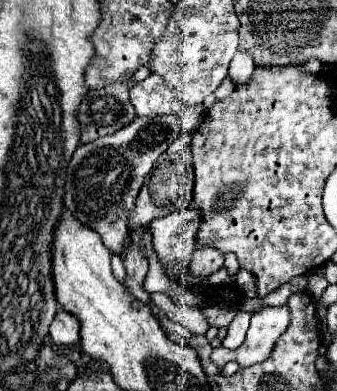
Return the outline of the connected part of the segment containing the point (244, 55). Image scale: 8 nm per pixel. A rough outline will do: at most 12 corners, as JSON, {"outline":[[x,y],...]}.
{"outline":[[236,52],[230,62],[234,84],[250,80],[254,60],[248,52]]}

